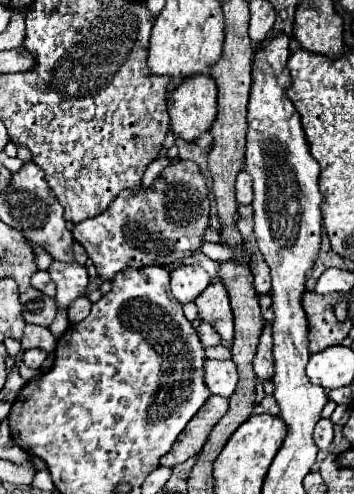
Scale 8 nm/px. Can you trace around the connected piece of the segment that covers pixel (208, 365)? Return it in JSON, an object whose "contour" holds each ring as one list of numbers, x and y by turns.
{"contour":[[206,360,204,362,204,382,212,394,228,398,236,390,238,374,232,360]]}

